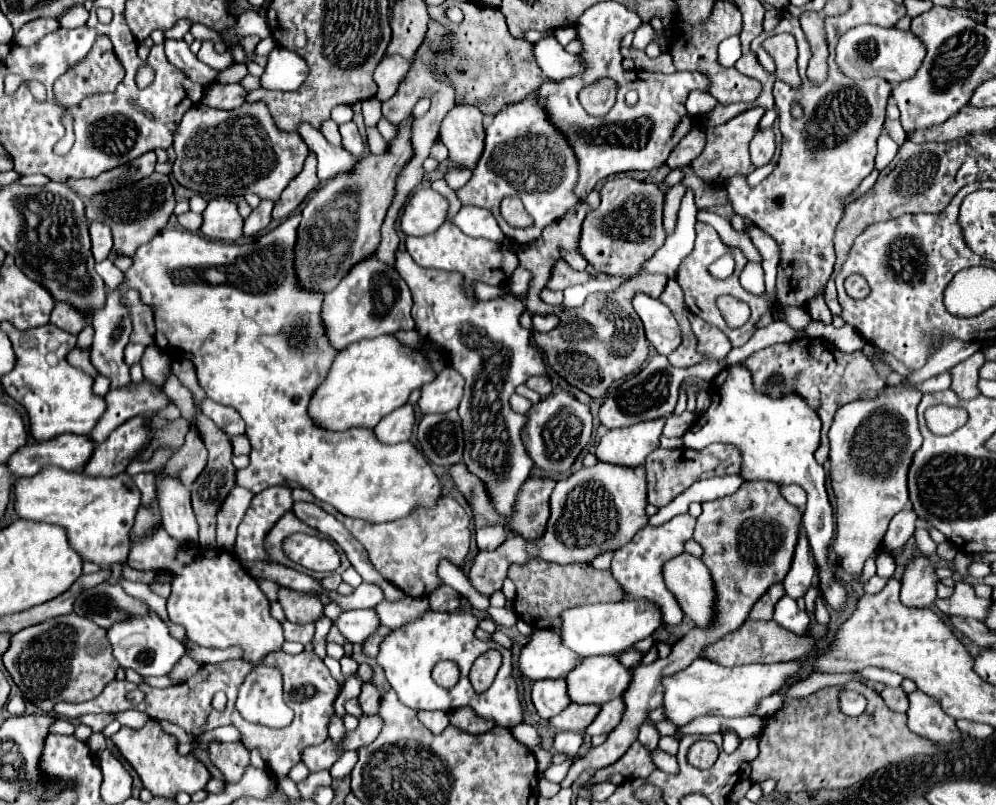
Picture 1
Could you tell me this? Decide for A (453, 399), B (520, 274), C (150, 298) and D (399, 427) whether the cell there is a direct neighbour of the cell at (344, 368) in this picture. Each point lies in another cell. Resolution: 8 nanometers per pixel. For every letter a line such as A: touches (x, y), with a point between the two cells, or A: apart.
A: touches (428, 382)
B: apart
C: touches (315, 422)
D: touches (388, 413)

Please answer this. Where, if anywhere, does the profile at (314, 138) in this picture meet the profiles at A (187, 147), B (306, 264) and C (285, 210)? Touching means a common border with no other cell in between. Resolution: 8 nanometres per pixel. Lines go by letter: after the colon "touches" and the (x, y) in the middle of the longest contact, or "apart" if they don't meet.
A: touches (303, 140)
B: touches (341, 172)
C: touches (316, 165)

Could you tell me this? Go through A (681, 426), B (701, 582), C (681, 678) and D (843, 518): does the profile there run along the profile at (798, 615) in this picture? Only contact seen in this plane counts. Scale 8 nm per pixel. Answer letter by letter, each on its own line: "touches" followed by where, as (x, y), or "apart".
A: apart
B: apart
C: apart
D: apart

